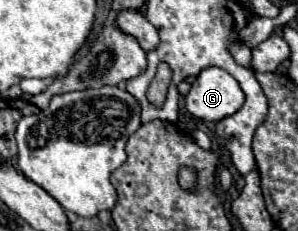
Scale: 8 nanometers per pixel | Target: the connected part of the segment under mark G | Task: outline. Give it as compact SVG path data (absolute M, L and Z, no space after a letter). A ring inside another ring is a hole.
M208 67L192 83L186 95L186 109L196 119L220 121L234 115L244 99L244 91L230 73L220 67Z

